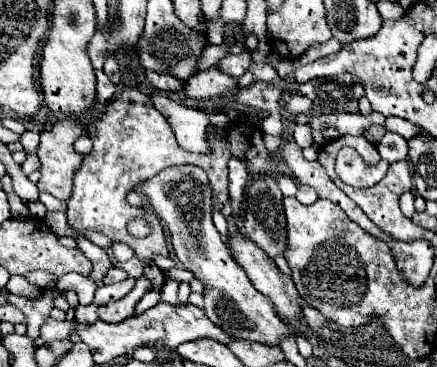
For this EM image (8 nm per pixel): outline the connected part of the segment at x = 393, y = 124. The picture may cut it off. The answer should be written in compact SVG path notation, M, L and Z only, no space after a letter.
M389 116L389 118L387 118L387 122L385 122L385 130L395 132L395 134L403 136L405 140L411 140L411 138L415 138L417 134L421 134L421 128L419 128L419 126L411 124L411 122L403 120L403 118L395 118L395 116Z

